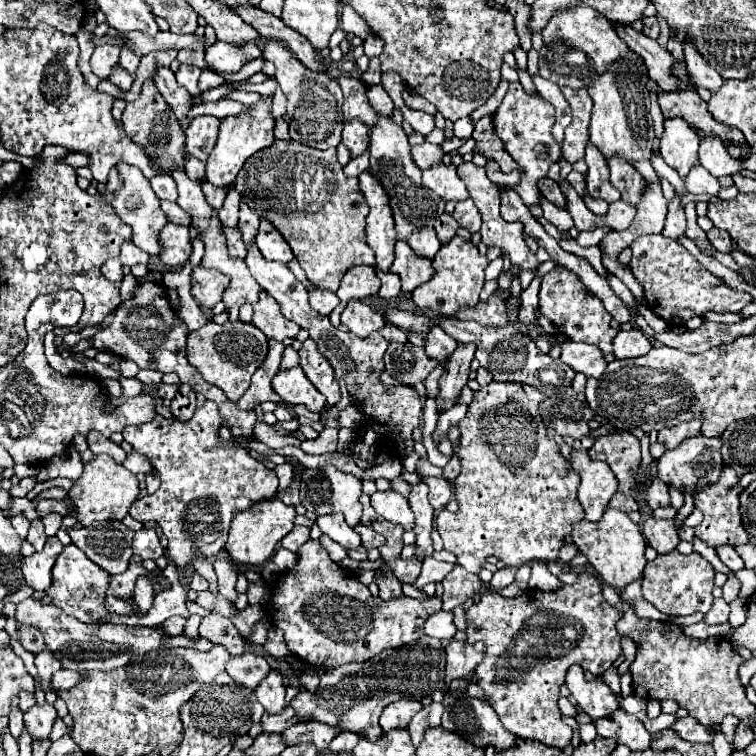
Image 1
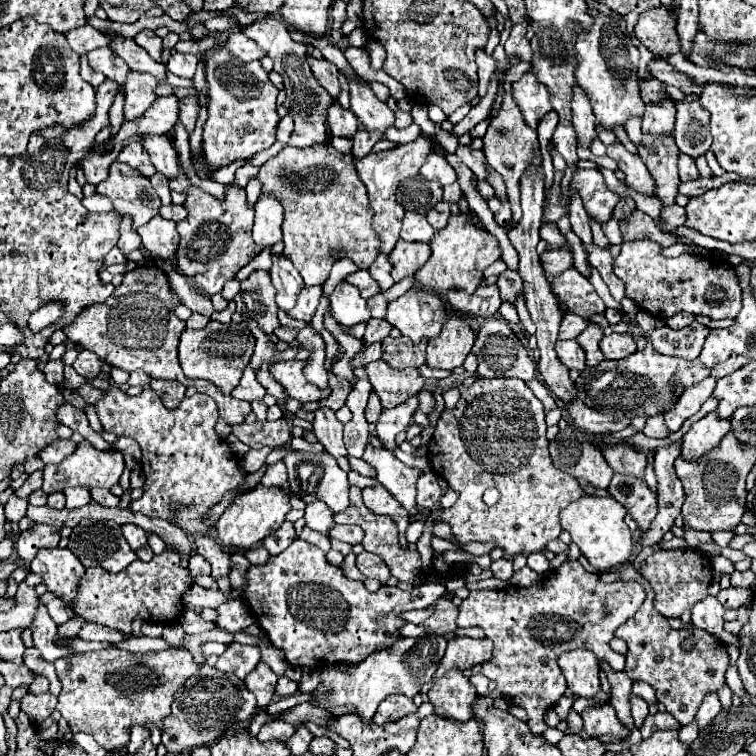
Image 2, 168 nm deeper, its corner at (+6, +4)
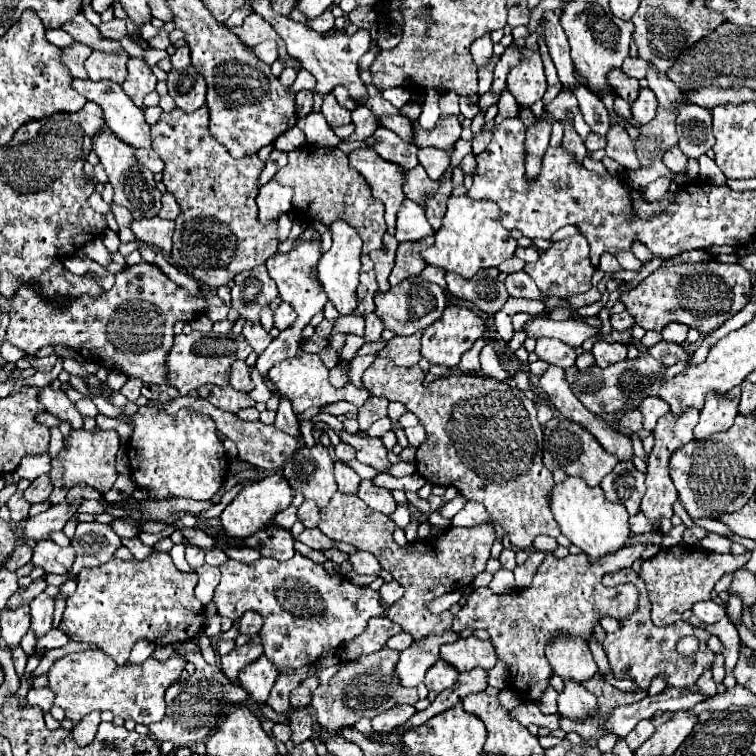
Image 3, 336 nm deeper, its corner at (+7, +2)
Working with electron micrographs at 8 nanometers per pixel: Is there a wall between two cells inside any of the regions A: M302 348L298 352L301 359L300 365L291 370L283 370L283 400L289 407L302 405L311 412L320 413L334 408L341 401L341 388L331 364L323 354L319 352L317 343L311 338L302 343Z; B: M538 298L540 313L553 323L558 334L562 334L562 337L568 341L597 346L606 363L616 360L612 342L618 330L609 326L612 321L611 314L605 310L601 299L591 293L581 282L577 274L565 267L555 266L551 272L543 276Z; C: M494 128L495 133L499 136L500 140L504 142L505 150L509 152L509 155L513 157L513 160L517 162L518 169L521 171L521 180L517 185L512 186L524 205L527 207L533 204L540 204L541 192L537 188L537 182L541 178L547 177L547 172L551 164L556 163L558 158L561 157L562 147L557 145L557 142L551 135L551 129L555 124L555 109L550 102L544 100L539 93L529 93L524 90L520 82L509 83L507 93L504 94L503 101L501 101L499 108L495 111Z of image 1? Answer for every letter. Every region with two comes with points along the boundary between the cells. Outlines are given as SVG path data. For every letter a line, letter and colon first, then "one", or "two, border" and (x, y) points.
A: two, border (300, 365), (307, 379), (325, 398), (324, 410)
B: one
C: one

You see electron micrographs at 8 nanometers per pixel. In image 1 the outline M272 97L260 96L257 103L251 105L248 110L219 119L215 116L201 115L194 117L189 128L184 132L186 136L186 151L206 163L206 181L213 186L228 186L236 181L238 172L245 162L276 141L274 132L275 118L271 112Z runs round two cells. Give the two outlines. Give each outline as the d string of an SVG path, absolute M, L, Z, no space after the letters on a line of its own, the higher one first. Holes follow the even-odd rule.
M260 96L257 103L251 105L248 110L237 114L237 116L227 116L220 120L218 138L209 157L206 161L206 181L213 186L228 186L236 181L238 172L245 162L258 153L259 150L264 150L268 146L273 145L276 141L274 132L275 118L271 112L272 97Z
M201 115L194 117L189 128L184 132L186 136L186 151L206 163L210 150L215 147L218 138L220 119L215 116Z

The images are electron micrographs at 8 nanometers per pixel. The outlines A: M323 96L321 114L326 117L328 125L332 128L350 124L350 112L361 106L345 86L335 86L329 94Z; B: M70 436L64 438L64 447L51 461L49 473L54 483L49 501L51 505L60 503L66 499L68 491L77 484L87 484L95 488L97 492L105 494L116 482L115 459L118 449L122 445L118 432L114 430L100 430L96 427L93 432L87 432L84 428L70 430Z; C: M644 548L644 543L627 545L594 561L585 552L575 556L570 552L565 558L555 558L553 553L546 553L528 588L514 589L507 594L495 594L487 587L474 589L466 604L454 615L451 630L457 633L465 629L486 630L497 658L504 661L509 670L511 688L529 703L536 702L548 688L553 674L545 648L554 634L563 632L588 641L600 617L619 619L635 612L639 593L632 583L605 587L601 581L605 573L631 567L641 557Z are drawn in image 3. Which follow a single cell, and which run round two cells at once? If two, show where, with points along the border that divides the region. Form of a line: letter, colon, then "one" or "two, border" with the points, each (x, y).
A: two, border (331, 91), (335, 99), (350, 111)
B: one
C: one

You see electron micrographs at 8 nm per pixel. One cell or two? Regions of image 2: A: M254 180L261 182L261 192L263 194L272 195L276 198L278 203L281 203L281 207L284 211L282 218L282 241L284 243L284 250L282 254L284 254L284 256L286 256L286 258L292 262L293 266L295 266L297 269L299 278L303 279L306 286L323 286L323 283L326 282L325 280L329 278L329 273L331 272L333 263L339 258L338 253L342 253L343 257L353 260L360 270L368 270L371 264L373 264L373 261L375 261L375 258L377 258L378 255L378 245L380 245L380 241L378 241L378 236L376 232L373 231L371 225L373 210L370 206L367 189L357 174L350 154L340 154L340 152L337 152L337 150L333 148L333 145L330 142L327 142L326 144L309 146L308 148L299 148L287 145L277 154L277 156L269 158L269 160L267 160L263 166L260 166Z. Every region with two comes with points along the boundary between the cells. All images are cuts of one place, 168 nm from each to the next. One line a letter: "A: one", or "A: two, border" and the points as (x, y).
A: one

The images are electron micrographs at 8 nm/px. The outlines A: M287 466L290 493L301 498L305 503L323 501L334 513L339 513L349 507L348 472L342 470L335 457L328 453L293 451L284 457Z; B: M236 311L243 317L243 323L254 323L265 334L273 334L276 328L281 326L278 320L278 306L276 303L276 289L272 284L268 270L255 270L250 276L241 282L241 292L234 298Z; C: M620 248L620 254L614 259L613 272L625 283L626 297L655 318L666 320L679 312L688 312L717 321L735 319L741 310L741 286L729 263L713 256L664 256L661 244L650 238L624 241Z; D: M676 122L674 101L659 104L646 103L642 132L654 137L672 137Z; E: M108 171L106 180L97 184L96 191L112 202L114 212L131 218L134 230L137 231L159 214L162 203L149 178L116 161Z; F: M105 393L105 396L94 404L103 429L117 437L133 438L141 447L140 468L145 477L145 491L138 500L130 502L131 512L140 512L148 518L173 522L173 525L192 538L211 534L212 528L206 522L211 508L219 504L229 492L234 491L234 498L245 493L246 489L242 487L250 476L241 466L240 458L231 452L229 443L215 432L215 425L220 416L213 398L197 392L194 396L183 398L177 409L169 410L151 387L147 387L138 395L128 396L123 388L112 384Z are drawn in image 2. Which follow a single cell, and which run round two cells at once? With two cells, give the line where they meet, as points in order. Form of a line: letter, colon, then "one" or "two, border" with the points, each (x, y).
A: one
B: one
C: one
D: one
E: one
F: one

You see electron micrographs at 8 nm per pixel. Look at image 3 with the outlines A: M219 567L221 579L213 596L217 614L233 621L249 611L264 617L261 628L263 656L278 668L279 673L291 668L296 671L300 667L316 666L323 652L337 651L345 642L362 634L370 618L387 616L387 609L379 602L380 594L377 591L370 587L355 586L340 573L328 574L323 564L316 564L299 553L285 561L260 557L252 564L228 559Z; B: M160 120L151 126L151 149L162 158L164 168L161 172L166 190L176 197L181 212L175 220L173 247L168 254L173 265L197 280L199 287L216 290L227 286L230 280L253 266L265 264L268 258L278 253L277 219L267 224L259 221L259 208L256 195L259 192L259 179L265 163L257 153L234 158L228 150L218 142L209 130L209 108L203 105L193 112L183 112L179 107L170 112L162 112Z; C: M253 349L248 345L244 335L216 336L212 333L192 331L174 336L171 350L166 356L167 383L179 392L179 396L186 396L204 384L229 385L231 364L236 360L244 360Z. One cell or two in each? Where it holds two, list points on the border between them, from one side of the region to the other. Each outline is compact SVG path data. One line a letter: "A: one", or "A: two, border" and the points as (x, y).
A: one
B: one
C: one

